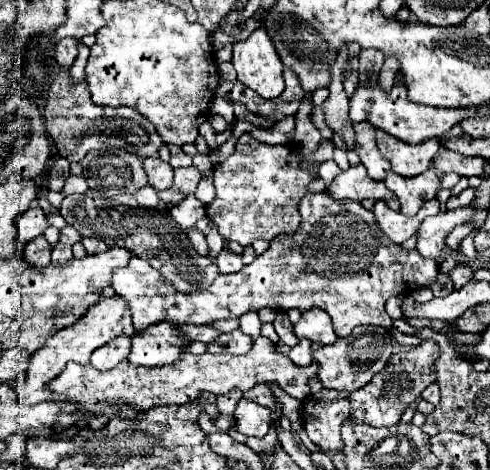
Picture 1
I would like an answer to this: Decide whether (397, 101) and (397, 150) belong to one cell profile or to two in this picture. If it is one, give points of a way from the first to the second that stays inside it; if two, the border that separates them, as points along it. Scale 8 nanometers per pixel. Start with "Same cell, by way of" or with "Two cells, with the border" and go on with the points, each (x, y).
Two cells, with the border (393, 137), (397, 137), (397, 139), (402, 139), (403, 141), (412, 144), (419, 144), (425, 142), (427, 139), (431, 139), (434, 137), (442, 138)

